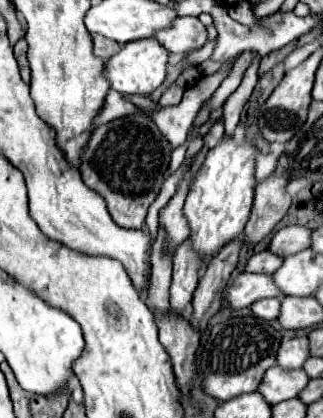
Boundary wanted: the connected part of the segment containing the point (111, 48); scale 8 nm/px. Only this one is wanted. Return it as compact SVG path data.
M94 35L92 41L94 41L94 55L104 59L104 61L108 61L112 55L116 55L120 51L120 43L116 43L112 39L106 39L102 35Z

